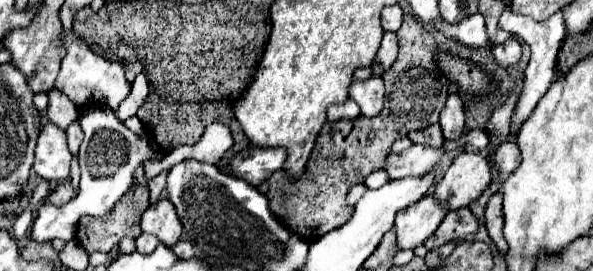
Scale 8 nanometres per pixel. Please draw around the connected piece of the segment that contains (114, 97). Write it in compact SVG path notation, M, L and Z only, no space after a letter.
M73 32L69 36L63 36L63 46L67 50L67 56L61 62L59 76L55 80L55 88L61 90L71 98L71 102L77 108L111 108L115 110L121 100L129 94L129 82L125 80L125 68L119 62L105 60L89 50L89 46L79 40Z

